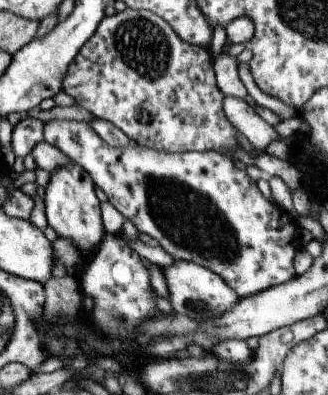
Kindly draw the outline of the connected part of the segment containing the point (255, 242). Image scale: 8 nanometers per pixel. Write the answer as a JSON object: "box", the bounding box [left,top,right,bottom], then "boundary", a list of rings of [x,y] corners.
{"box":[44,119,303,298],"boundary":[[[57,119],[45,122],[44,141],[60,149],[69,159],[77,163],[79,167],[83,167],[89,174],[89,177],[93,179],[93,183],[107,195],[107,201],[111,202],[111,205],[114,205],[123,214],[125,219],[129,219],[137,227],[139,233],[150,235],[173,259],[197,263],[210,269],[215,275],[219,275],[225,283],[228,283],[229,287],[240,298],[255,295],[270,287],[281,285],[281,283],[287,283],[287,281],[291,281],[296,276],[293,258],[295,253],[303,248],[303,243],[299,240],[298,233],[300,228],[297,226],[295,215],[289,208],[284,208],[275,201],[269,201],[269,199],[265,198],[259,188],[257,188],[257,183],[244,170],[238,169],[233,159],[228,155],[221,155],[218,151],[211,150],[204,152],[165,153],[165,151],[153,151],[153,149],[138,146],[133,142],[129,143],[127,147],[111,147],[91,129],[89,122],[76,120],[66,121]]]}

